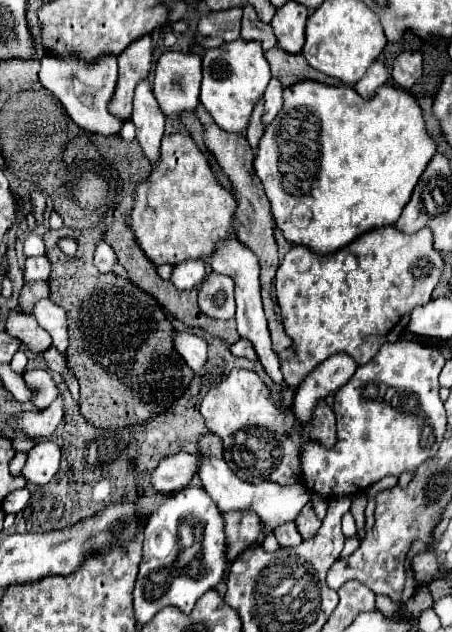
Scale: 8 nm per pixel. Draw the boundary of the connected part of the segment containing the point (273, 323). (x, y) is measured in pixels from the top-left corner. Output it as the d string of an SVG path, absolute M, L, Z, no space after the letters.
M202 105L196 107L196 115L204 123L204 129L206 129L204 137L206 137L208 149L214 153L214 157L220 163L220 167L224 169L224 173L232 179L234 197L238 201L238 209L236 209L236 217L234 217L234 227L236 227L236 233L238 233L236 237L238 237L238 241L242 241L242 245L252 249L252 253L258 257L262 299L264 299L268 329L270 329L270 335L272 335L272 349L274 349L274 353L280 353L280 351L292 347L292 341L284 331L282 317L280 317L280 307L278 307L276 295L274 295L274 275L276 275L276 269L278 269L278 245L276 245L276 239L274 239L274 227L276 225L274 225L274 217L270 213L268 197L262 189L262 183L258 181L258 175L254 173L254 151L252 151L252 147L248 145L248 141L242 133L228 133L224 129L220 129Z

